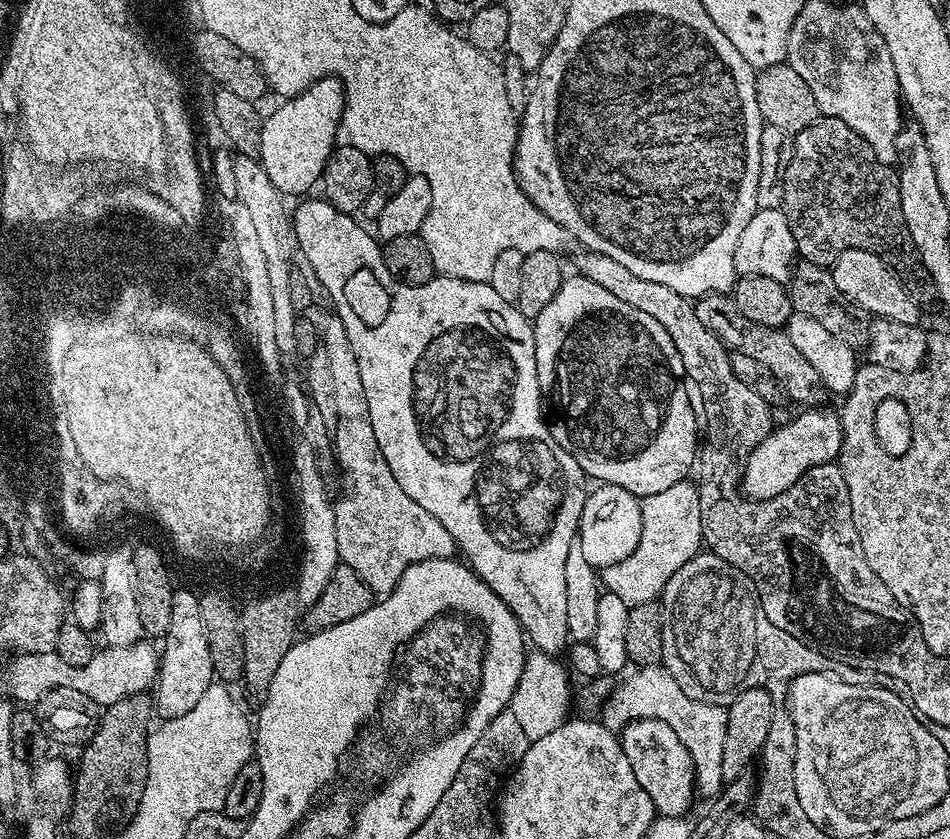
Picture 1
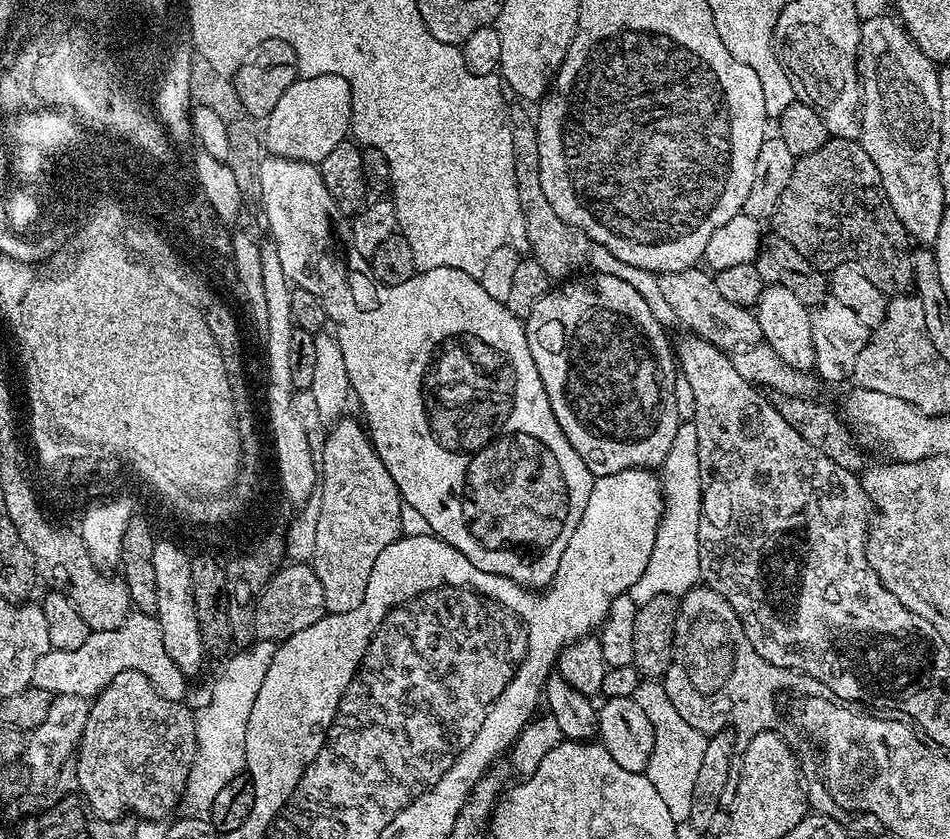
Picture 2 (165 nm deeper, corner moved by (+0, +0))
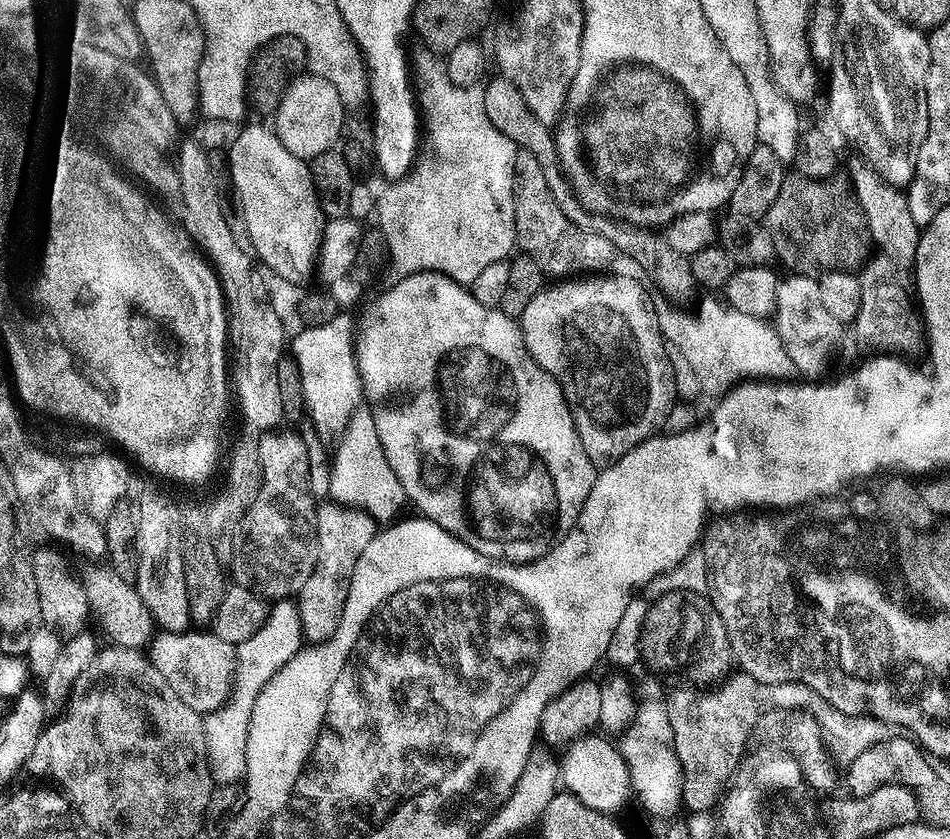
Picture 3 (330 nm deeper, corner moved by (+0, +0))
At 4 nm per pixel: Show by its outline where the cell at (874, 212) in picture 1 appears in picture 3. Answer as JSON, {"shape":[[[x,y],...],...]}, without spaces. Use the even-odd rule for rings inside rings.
{"shape":[[[840,174],[824,180],[789,175],[778,190],[778,198],[774,198],[774,206],[770,206],[766,227],[774,242],[776,260],[798,276],[819,278],[828,272],[860,270],[868,260],[868,251],[874,248],[866,214],[851,183]]]}

